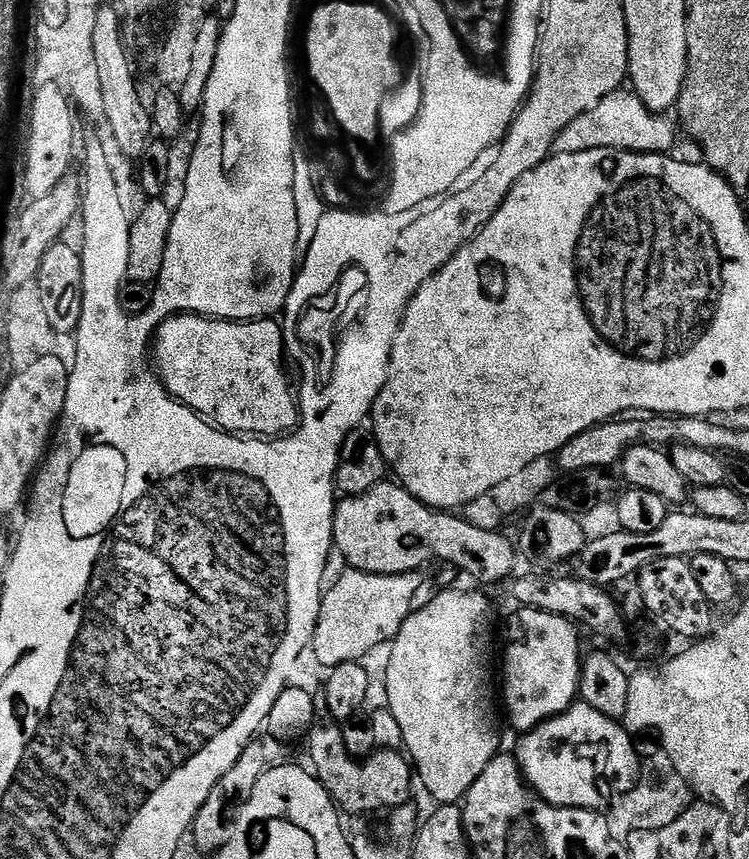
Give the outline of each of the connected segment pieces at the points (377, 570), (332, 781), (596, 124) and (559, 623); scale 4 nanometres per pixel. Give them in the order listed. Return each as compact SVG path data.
M399 482L376 484L357 496L344 496L336 505L332 542L335 551L344 555L349 569L372 575L400 575L419 572L423 564L440 560L468 571L489 586L513 575L518 557L513 541L511 544L504 534L478 530L478 526L470 526L468 520L451 511L430 508Z
M320 708L320 716L324 716L324 724L316 728L316 732L308 729L308 756L312 759L311 771L322 787L332 795L332 800L341 813L353 812L356 816L364 816L367 812L387 813L393 808L409 801L408 791L414 784L414 768L409 757L403 751L383 752L377 750L370 756L352 756L346 750L343 727L333 720L328 708Z
M617 90L610 93L594 110L586 110L560 134L551 146L553 153L578 154L582 150L598 150L599 148L620 148L624 152L667 153L674 142L674 130L664 120L663 115L653 114L631 90Z
M523 607L512 615L506 628L506 650L504 652L504 696L502 692L502 708L508 711L508 720L523 734L536 728L543 720L565 712L579 695L580 652L579 629L577 625L562 616L556 616L536 608Z

